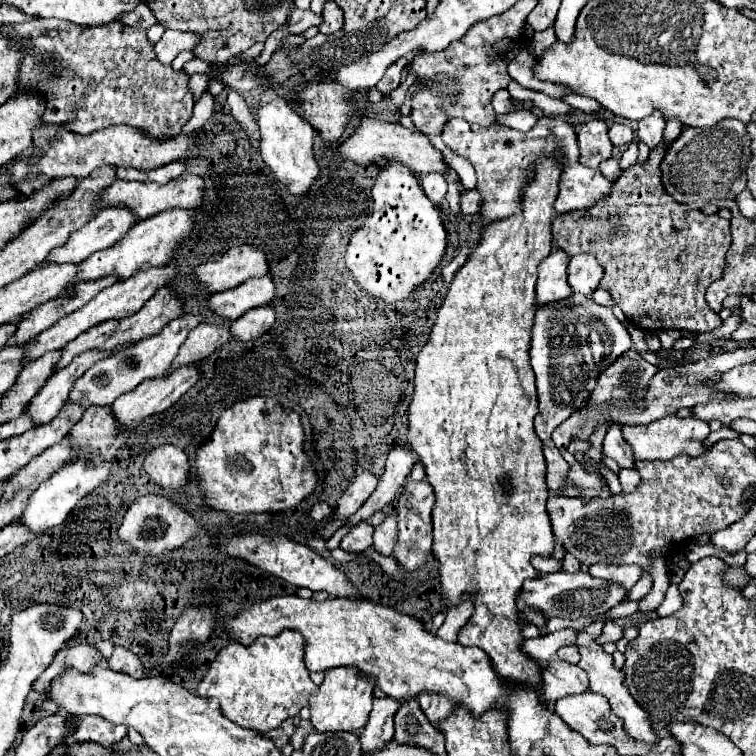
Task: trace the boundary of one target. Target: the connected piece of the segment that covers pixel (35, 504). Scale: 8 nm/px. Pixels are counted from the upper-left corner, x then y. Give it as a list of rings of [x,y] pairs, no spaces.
[[[77,460],[73,464],[65,464],[29,496],[29,504],[19,518],[19,524],[29,526],[31,532],[43,532],[47,528],[59,526],[81,498],[91,494],[111,476],[111,464],[113,460],[103,462],[103,464],[93,464],[91,460]]]

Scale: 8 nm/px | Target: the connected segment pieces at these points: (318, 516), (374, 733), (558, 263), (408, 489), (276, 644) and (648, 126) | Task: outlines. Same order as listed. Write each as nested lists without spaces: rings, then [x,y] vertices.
[[[317,502],[309,510],[309,520],[315,522],[315,524],[317,522],[323,522],[323,520],[327,520],[331,516],[331,512],[333,512],[333,508],[327,502]]]
[[[379,698],[373,700],[373,710],[365,728],[361,730],[361,752],[375,752],[393,738],[393,716],[397,714],[397,700]]]
[[[561,250],[551,252],[539,264],[539,278],[537,278],[537,302],[539,304],[563,300],[565,296],[573,292],[567,282],[567,266],[569,266],[569,256]]]
[[[407,480],[403,486],[399,500],[397,500],[397,510],[399,510],[399,542],[395,546],[395,560],[405,568],[405,570],[415,570],[427,562],[427,556],[431,554],[431,508],[433,508],[433,488],[429,482],[413,482]]]
[[[283,630],[275,638],[261,636],[251,646],[231,642],[211,662],[197,694],[217,698],[223,714],[241,728],[255,732],[275,730],[287,718],[295,718],[317,690],[303,664],[303,650],[305,640],[293,630]]]
[[[653,112],[653,116],[643,118],[643,120],[639,122],[637,140],[643,142],[643,144],[647,144],[647,146],[653,150],[653,148],[657,148],[657,144],[661,142],[663,130],[665,130],[665,120],[661,118],[659,112]]]

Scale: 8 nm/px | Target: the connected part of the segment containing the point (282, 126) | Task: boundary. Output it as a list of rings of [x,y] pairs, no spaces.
[[[263,90],[261,94],[257,124],[261,128],[261,158],[265,160],[267,168],[273,170],[277,180],[287,186],[289,194],[299,198],[307,196],[313,182],[319,178],[319,166],[313,152],[313,128],[299,114],[295,114],[289,104],[273,90]]]

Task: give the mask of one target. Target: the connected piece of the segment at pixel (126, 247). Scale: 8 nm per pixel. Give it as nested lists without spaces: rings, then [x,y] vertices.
[[[173,208],[173,210],[161,212],[159,216],[151,216],[149,220],[141,220],[141,222],[133,224],[133,228],[113,248],[107,248],[107,250],[101,250],[101,252],[95,252],[93,256],[89,256],[89,260],[85,260],[79,266],[75,280],[71,284],[67,284],[65,290],[69,292],[79,282],[91,282],[91,280],[99,280],[105,276],[115,276],[117,280],[127,280],[147,268],[163,266],[173,256],[173,250],[177,250],[179,246],[183,246],[187,242],[191,228],[193,228],[193,212],[191,210]]]

